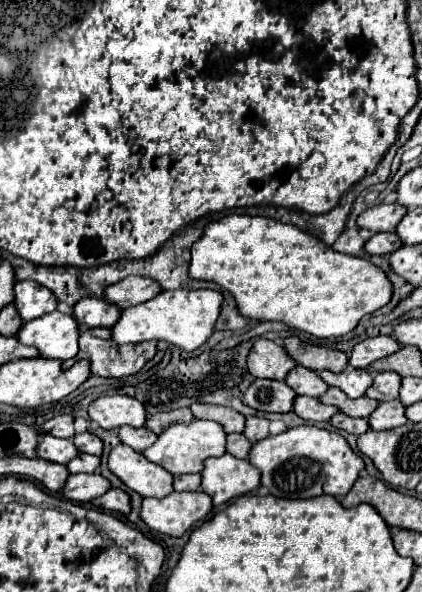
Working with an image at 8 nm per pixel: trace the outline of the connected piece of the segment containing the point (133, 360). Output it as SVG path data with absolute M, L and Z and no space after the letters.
M87 328L81 332L79 336L79 354L73 358L73 360L67 360L63 362L63 368L71 368L77 360L89 360L91 362L91 374L93 376L105 376L105 378L121 378L121 376L129 376L129 374L135 374L139 372L147 360L151 360L155 356L155 346L157 342L155 340L149 340L149 342L143 342L143 344L115 344L111 340L111 332L109 328Z

